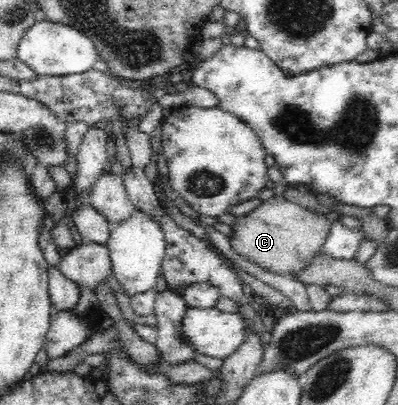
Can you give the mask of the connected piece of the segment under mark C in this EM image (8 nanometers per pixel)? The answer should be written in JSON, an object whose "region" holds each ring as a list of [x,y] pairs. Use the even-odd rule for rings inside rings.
{"region":[[[273,196],[263,200],[249,213],[237,216],[237,221],[231,225],[229,243],[233,251],[237,251],[241,257],[255,263],[263,271],[289,275],[301,271],[315,255],[320,253],[332,227],[333,223],[327,219],[327,214],[307,211],[281,196]]]}

